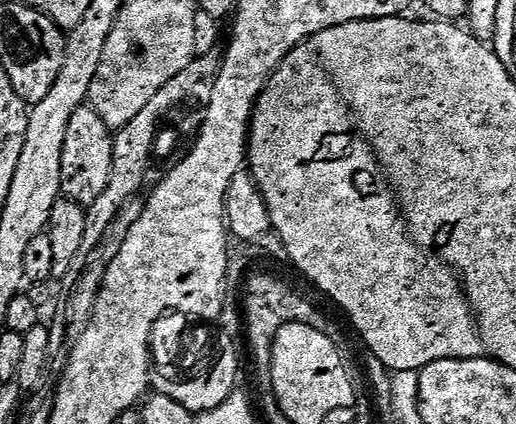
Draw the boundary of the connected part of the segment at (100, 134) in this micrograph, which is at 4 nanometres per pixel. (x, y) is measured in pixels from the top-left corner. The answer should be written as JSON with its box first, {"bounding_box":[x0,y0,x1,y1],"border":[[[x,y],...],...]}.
{"bounding_box":[61,107,112,207],"border":[[[76,107],[71,111],[71,117],[65,127],[65,141],[61,151],[61,175],[63,176],[62,192],[80,207],[90,207],[101,195],[107,176],[111,170],[112,130],[108,129],[101,115],[97,115],[90,107]]]}

